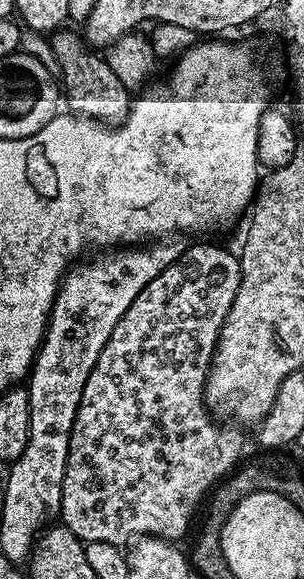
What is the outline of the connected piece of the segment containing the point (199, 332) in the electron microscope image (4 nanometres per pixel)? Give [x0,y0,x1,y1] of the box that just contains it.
[59,242,242,547]

